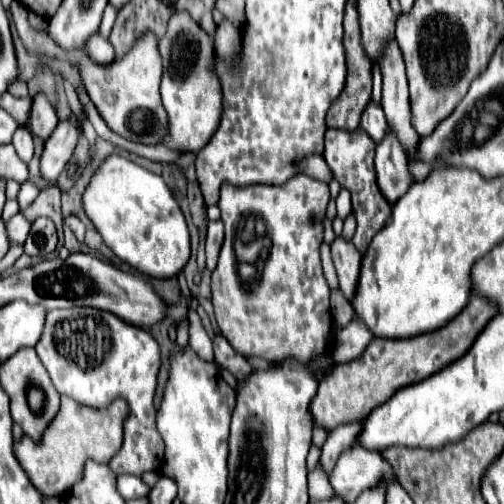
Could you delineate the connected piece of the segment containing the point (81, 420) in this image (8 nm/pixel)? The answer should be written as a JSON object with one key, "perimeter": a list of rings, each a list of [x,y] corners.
{"perimeter":[[[61,395],[60,400],[60,411],[44,429],[38,443],[28,435],[14,441],[14,455],[20,467],[26,471],[32,485],[46,497],[56,497],[78,483],[84,475],[84,465],[88,459],[108,463],[122,445],[122,419],[126,419],[126,403],[122,403],[122,399],[116,399],[102,411],[82,407],[66,395]]]}

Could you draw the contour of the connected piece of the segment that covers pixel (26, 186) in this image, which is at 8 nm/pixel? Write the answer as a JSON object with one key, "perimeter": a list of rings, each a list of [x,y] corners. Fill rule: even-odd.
{"perimeter":[[[26,181],[20,186],[20,191],[18,193],[18,203],[20,203],[20,213],[24,213],[24,209],[36,199],[36,195],[40,193],[38,187],[34,187],[32,183]]]}

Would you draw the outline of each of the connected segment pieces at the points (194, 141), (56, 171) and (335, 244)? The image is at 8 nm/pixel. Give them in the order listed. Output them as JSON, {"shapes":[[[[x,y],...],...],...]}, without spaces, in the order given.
{"shapes":[[[[176,11],[168,19],[166,33],[160,41],[164,61],[162,73],[162,103],[170,115],[170,143],[166,147],[180,151],[200,151],[210,135],[214,135],[222,119],[222,83],[214,69],[212,37],[192,19],[188,11]]],[[[60,121],[54,133],[44,143],[40,157],[40,173],[46,181],[56,181],[68,165],[72,151],[78,143],[78,125],[74,121]]],[[[336,237],[332,241],[330,249],[332,249],[332,259],[334,259],[334,265],[336,265],[340,289],[350,299],[350,295],[354,293],[354,283],[358,281],[362,253],[354,247],[352,241],[346,241],[344,237]]]]}

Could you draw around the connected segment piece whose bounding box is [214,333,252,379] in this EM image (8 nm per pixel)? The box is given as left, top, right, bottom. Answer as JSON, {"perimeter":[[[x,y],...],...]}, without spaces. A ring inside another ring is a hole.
{"perimeter":[[[220,333],[214,337],[214,353],[216,353],[216,363],[230,369],[238,379],[242,379],[244,375],[248,375],[252,371],[252,367],[246,363],[246,359],[240,353],[236,353],[230,347],[230,343],[226,341],[226,337]]]}

